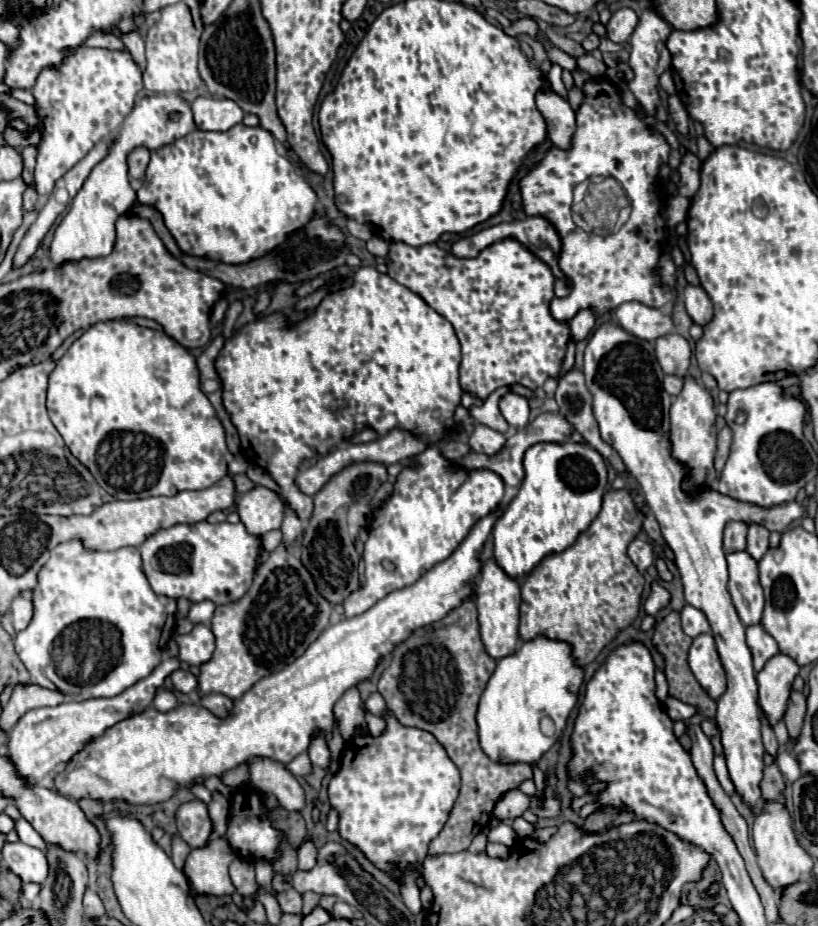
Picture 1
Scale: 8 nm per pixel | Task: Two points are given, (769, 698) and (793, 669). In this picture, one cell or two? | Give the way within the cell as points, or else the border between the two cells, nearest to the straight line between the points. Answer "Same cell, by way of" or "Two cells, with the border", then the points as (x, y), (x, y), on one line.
Same cell, by way of (782, 683)

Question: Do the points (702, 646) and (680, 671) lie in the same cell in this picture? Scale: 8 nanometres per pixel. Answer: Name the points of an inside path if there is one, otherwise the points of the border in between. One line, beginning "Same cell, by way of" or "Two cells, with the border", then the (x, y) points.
Two cells, with the border (693, 639), (688, 656), (690, 670), (694, 673), (700, 686), (708, 693), (708, 696), (717, 701)

